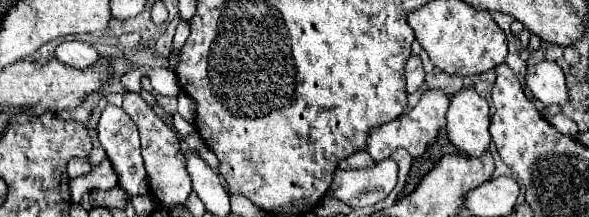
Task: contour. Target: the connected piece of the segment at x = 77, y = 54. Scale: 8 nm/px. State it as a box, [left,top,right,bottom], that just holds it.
[55,39,99,69]

